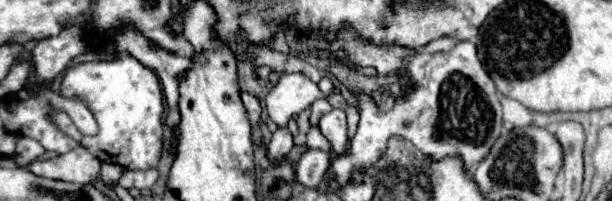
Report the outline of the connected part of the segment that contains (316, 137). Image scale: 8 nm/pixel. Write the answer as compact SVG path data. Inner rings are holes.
M312 125L310 127L310 131L308 131L308 147L310 149L322 149L322 151L330 151L330 143L328 143L328 139L320 133L320 129L316 127L316 125Z

